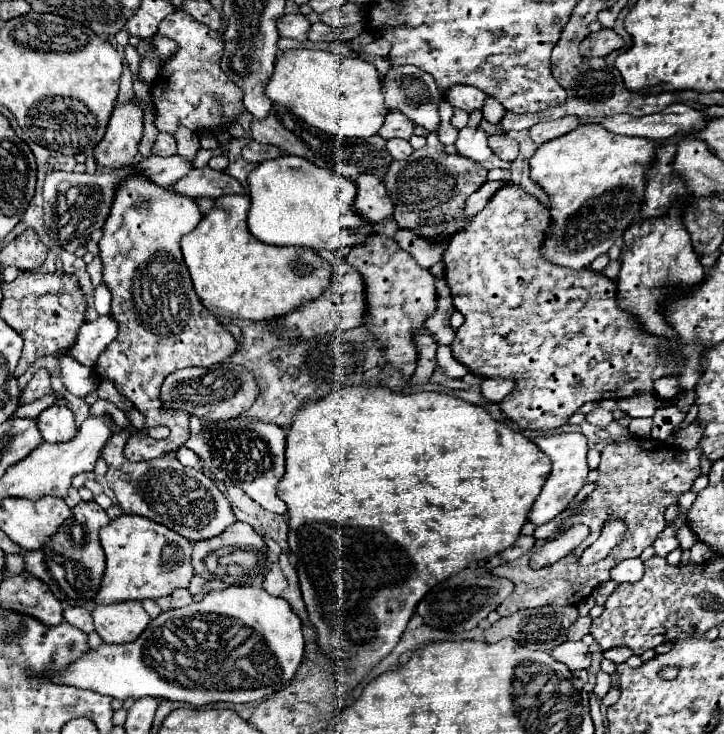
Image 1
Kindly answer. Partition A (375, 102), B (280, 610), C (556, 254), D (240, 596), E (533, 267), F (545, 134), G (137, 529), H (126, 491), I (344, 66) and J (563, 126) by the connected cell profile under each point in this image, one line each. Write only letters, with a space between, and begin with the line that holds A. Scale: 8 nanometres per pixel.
A I
B D
C
E
F J
G
H

